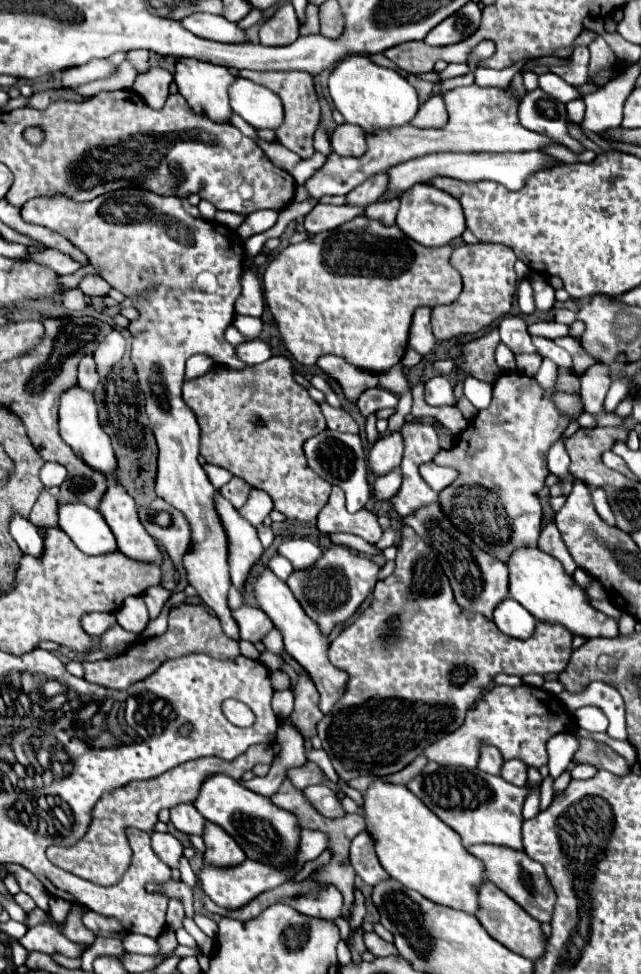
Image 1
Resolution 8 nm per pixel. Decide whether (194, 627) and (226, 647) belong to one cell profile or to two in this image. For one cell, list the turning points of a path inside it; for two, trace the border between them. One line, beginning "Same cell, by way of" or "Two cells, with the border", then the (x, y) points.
Same cell, by way of (212, 634)

